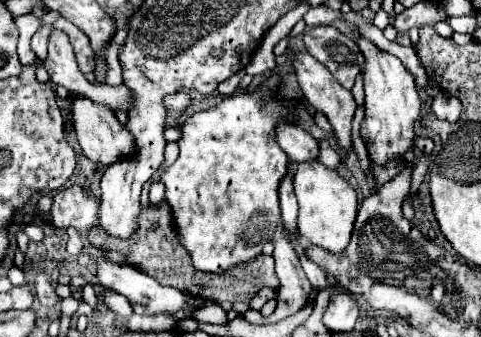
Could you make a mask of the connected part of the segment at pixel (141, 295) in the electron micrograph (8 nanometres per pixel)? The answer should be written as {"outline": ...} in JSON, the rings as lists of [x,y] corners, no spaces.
{"outline":[[[101,253],[99,257],[95,257],[97,261],[97,275],[99,275],[99,281],[107,287],[111,287],[113,291],[125,295],[133,307],[135,313],[139,315],[175,315],[179,311],[183,311],[185,315],[193,315],[197,309],[195,307],[189,307],[187,303],[187,293],[179,291],[179,289],[173,289],[173,287],[163,287],[159,285],[153,277],[149,277],[147,273],[141,273],[139,269],[135,267],[127,267],[127,265],[117,265],[117,263],[111,263],[105,253]]]}

